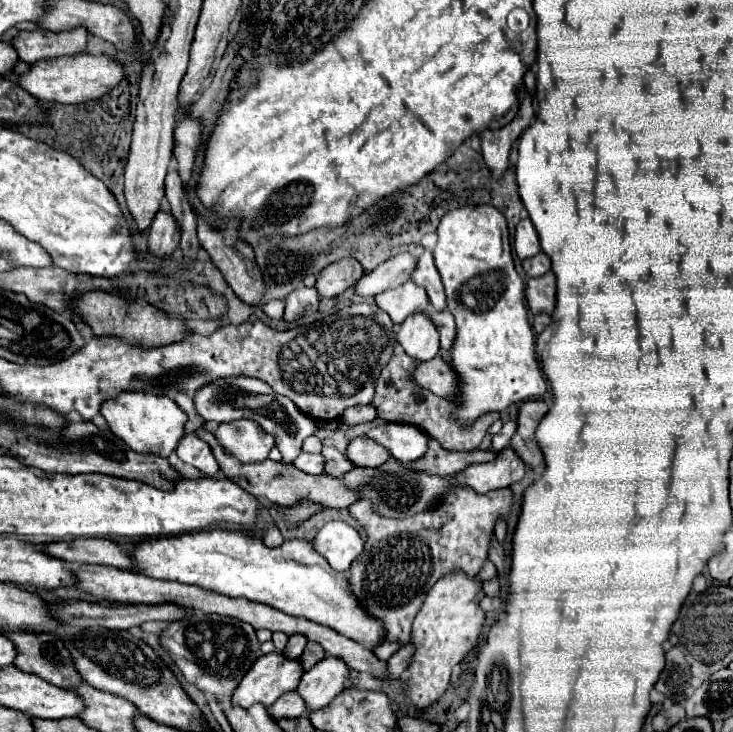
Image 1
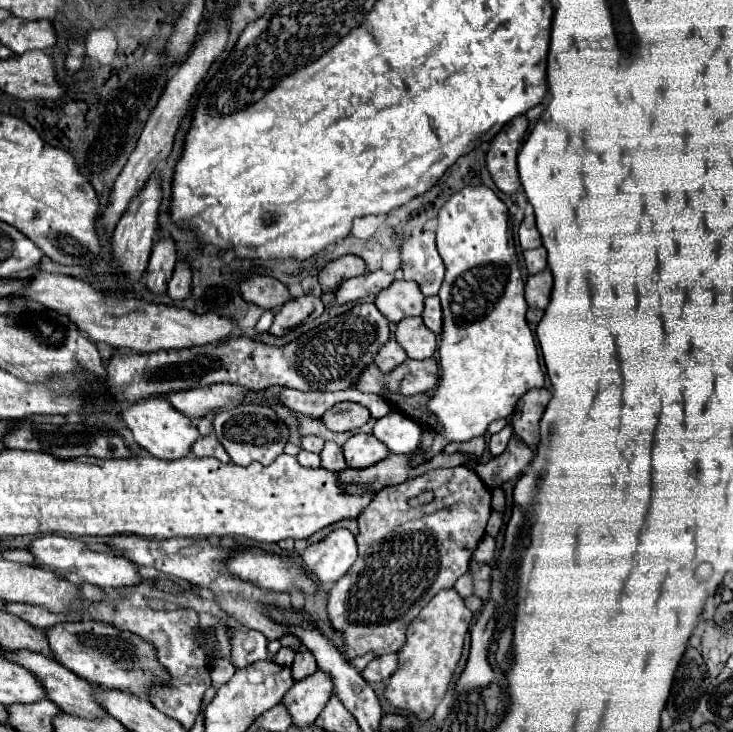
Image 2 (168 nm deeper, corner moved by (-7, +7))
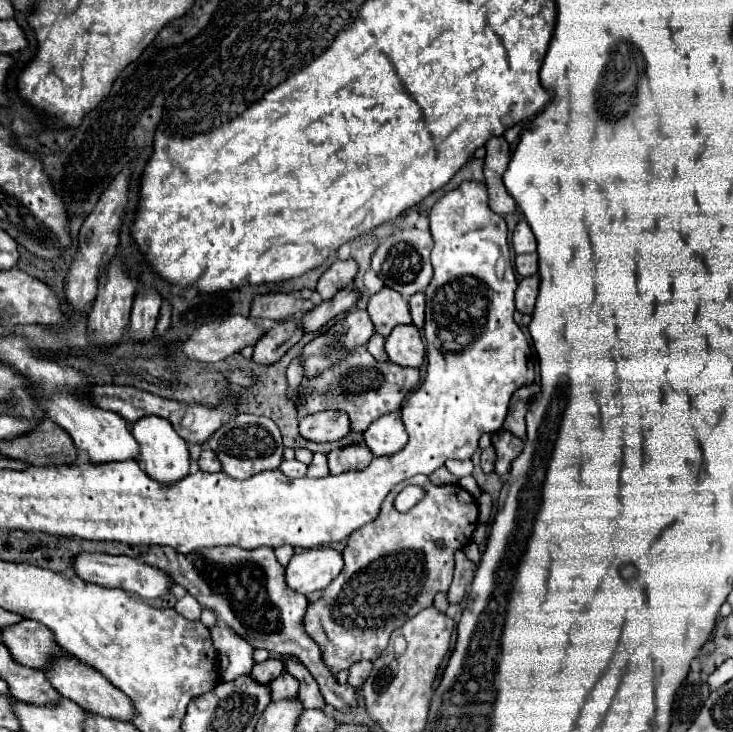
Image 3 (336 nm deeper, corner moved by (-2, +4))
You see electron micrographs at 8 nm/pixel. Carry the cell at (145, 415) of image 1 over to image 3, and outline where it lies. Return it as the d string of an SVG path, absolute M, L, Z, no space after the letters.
M144 417L132 425L132 435L140 445L140 461L144 463L144 471L160 485L172 485L184 479L190 473L190 453L188 443L170 427L168 419L162 417Z

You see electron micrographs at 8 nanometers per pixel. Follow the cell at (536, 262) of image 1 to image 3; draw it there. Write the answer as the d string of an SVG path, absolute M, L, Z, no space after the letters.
M526 253L526 255L516 255L514 259L516 271L520 277L530 277L538 273L538 253Z

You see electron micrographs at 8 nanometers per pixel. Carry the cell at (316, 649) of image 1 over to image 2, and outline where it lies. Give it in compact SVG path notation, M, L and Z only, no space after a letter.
M301 648L295 656L295 662L291 664L291 670L293 670L293 678L295 680L301 680L309 674L313 674L317 670L317 662L315 662L315 656L311 652L307 652L307 648Z

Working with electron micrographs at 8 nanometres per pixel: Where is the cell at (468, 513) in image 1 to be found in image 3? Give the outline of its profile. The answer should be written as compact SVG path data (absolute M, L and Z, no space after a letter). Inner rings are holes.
M416 475L412 479L406 479L398 483L382 503L380 515L354 531L348 537L348 543L342 551L344 569L340 575L326 587L326 593L314 603L308 603L306 615L304 615L304 631L308 631L310 639L314 639L322 651L322 661L328 665L328 669L336 675L340 671L346 671L352 663L368 659L374 661L378 655L386 649L388 637L394 629L402 627L404 621L420 613L422 609L432 605L432 599L438 591L448 591L454 575L454 551L466 547L470 543L470 537L476 529L478 521L478 503L476 499L464 491L460 485L434 485L426 475ZM406 485L420 485L424 489L424 497L406 513L396 511L394 499ZM436 541L444 541L444 549L436 547Z

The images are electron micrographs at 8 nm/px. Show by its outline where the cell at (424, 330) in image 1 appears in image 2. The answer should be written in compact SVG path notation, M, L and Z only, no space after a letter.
M403 318L395 330L397 342L405 348L409 358L425 360L437 352L437 336L423 324L423 318Z

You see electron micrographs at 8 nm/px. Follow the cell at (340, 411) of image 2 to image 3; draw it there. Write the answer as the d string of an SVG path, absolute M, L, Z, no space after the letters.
M322 411L300 419L298 429L300 435L308 441L328 443L346 437L350 433L350 423L344 411L336 411L336 419L334 419L334 411Z

